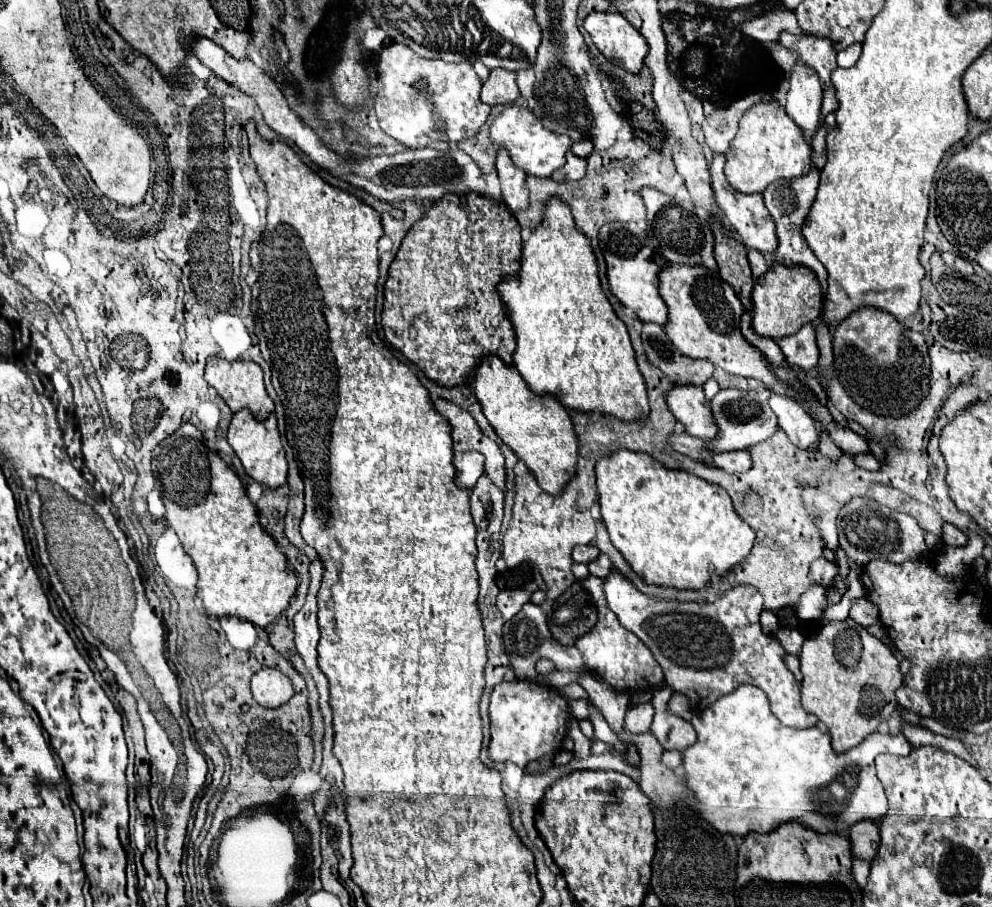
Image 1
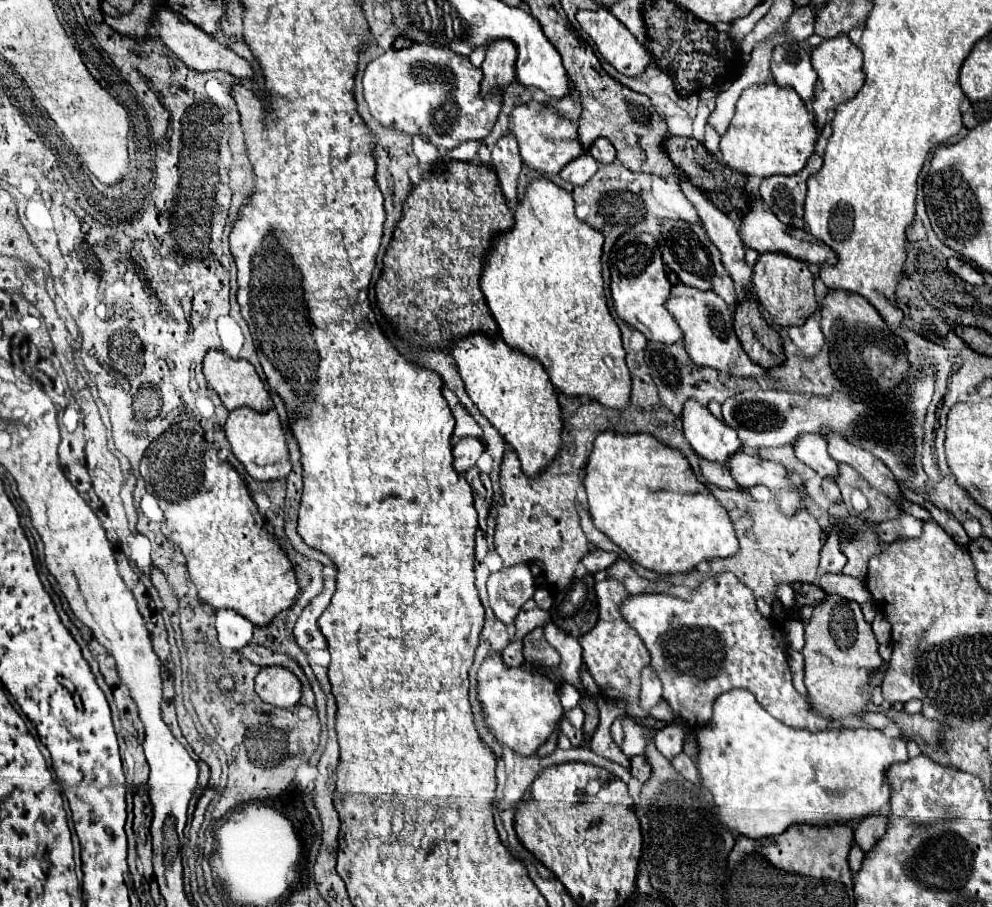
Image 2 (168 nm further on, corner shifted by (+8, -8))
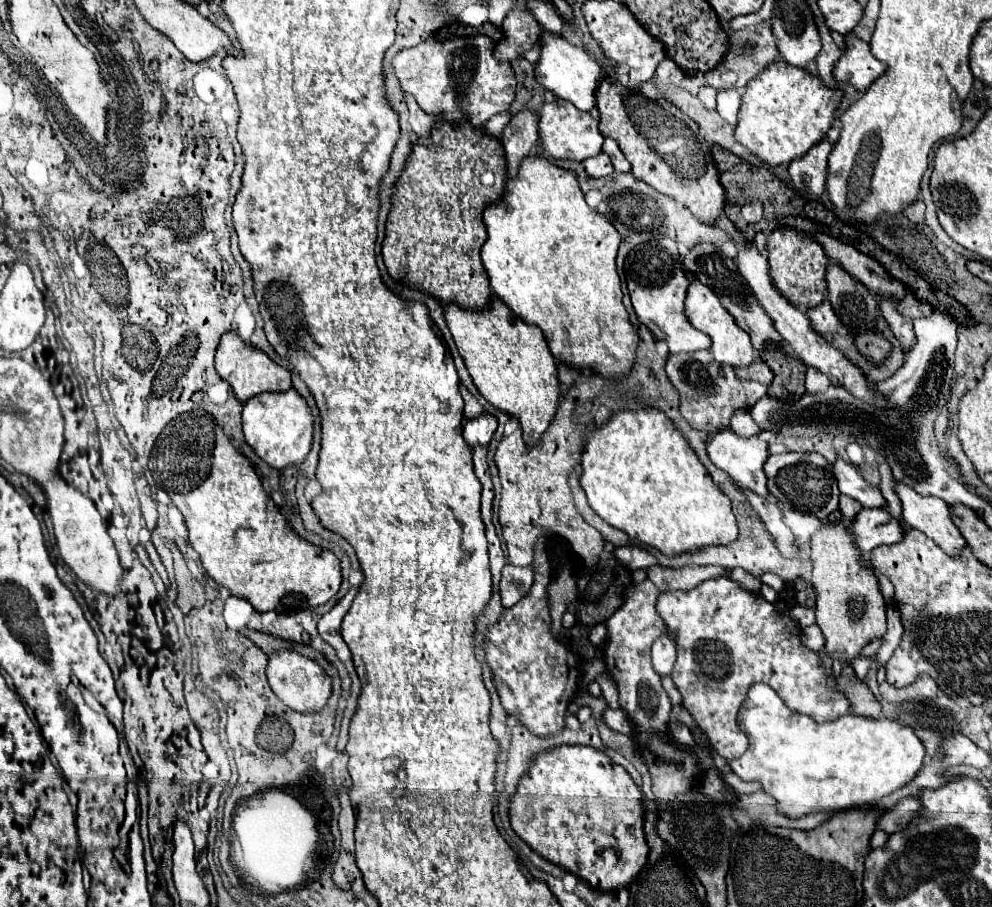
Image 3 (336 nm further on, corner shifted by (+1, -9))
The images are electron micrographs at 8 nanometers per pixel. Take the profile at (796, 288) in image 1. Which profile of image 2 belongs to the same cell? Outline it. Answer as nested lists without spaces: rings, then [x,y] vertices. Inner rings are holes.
[[[765,253],[765,255],[759,255],[753,267],[753,287],[755,287],[757,299],[763,305],[765,313],[773,319],[777,329],[791,327],[791,325],[803,325],[807,317],[815,313],[819,305],[813,293],[813,281],[815,277],[809,265],[801,259],[793,259],[791,255]]]

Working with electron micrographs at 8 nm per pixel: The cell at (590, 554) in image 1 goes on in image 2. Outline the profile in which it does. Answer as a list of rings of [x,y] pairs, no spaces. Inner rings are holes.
[[[591,551],[583,557],[583,565],[587,567],[587,571],[591,573],[597,573],[597,571],[603,571],[603,569],[609,569],[615,561],[619,559],[619,555],[613,555],[613,553],[605,553],[605,551]]]

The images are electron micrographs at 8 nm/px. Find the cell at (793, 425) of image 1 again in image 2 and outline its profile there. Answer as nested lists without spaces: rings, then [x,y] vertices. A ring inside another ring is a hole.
[[[801,435],[797,439],[797,443],[793,445],[795,447],[795,455],[807,463],[809,467],[813,467],[817,471],[819,477],[831,477],[831,479],[837,479],[839,477],[839,467],[837,467],[837,461],[833,461],[827,453],[827,443],[821,435]]]

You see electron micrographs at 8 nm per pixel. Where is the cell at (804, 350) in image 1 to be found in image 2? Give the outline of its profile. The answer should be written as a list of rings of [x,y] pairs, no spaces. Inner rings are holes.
[[[813,313],[803,325],[799,327],[789,327],[789,339],[801,349],[801,355],[811,357],[821,351],[825,345],[825,337],[819,327],[819,315]]]

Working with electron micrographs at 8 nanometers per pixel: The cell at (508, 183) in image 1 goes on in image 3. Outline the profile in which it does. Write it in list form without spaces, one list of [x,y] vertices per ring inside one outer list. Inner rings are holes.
[[[522,110],[504,128],[500,142],[504,146],[506,160],[508,160],[508,178],[514,178],[518,174],[522,160],[530,156],[530,150],[538,140],[536,124],[538,124],[536,112]]]

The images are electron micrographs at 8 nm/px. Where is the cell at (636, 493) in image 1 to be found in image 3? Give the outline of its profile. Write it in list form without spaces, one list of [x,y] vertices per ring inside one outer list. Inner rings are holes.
[[[646,408],[640,412],[620,412],[618,416],[612,416],[606,426],[588,434],[586,450],[582,454],[580,484],[588,496],[590,508],[604,522],[626,532],[630,540],[648,544],[668,558],[698,552],[706,546],[726,546],[738,538],[738,524],[728,496],[714,486],[694,450],[660,410]]]

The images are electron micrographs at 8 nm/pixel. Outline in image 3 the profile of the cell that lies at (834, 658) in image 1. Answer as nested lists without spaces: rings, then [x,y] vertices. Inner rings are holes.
[[[826,524],[812,536],[812,586],[816,590],[816,624],[826,644],[824,652],[844,666],[852,666],[850,658],[860,658],[862,648],[872,638],[886,634],[886,604],[880,594],[876,576],[860,568],[860,556],[852,544],[852,536],[842,524]]]

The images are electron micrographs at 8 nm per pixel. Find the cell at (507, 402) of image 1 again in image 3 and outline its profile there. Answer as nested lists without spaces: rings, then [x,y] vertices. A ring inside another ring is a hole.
[[[494,300],[484,312],[464,312],[462,308],[448,306],[444,318],[478,392],[496,410],[520,422],[528,446],[538,446],[542,434],[554,420],[560,402],[556,362],[540,328],[520,324],[520,320],[516,320],[500,300]]]

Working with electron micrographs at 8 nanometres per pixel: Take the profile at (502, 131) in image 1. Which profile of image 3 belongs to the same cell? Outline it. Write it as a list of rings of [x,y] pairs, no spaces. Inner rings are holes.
[[[554,100],[552,104],[544,104],[538,110],[538,116],[540,116],[538,122],[540,144],[554,160],[582,162],[590,156],[600,154],[604,138],[598,132],[598,120],[590,112],[580,112],[574,104],[568,104],[564,100]]]

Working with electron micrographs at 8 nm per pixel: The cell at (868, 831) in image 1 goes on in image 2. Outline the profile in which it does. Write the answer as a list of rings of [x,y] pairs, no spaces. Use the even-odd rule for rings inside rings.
[[[885,815],[863,817],[861,823],[855,827],[855,841],[861,845],[863,851],[869,851],[881,839],[881,835],[885,835],[885,827],[887,827]]]

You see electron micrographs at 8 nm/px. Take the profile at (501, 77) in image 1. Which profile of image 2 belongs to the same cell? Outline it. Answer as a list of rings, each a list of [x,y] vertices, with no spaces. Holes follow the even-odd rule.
[[[499,39],[497,43],[493,43],[493,47],[489,47],[487,57],[481,65],[485,73],[481,87],[485,93],[495,85],[507,87],[513,81],[515,59],[517,59],[517,49],[513,47],[513,43],[509,43],[509,39]]]

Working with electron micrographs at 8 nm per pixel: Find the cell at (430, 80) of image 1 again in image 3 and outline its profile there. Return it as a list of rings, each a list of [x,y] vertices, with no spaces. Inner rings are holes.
[[[468,36],[468,38],[452,38],[440,42],[436,38],[428,38],[422,44],[402,50],[394,56],[392,68],[400,82],[404,94],[414,96],[418,106],[432,118],[442,118],[448,124],[460,124],[464,120],[470,122],[472,128],[480,130],[492,116],[506,112],[516,94],[516,78],[510,64],[498,64],[492,56],[494,42],[488,36]]]

